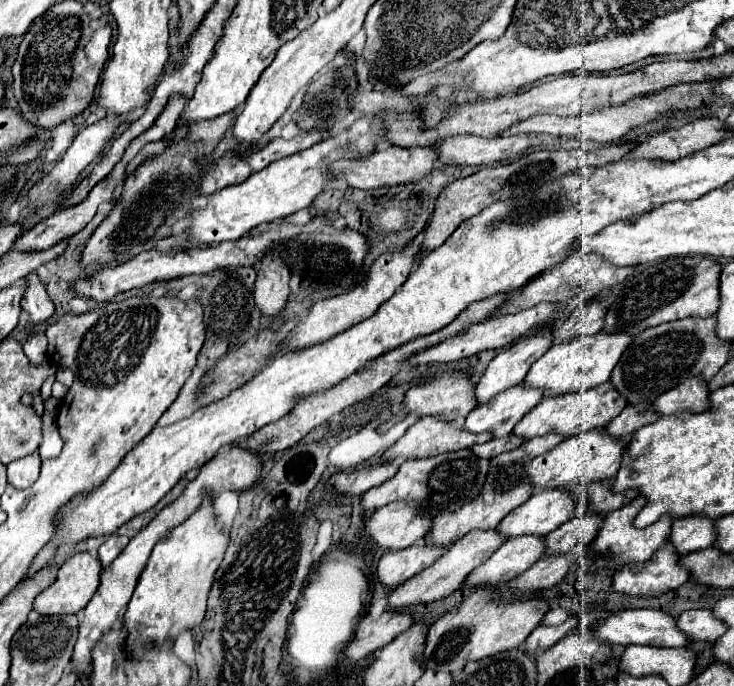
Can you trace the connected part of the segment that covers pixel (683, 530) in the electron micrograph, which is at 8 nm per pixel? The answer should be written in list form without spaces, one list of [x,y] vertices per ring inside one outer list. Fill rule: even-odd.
[[[683,516],[673,522],[669,542],[673,542],[677,552],[683,556],[713,546],[715,538],[717,538],[715,520],[707,516]]]

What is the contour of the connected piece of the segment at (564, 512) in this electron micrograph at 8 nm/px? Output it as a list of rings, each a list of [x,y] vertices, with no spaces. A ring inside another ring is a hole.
[[[569,488],[537,490],[525,504],[509,512],[497,530],[507,538],[515,538],[519,534],[547,536],[567,522],[579,510],[577,506],[579,504],[573,500]]]

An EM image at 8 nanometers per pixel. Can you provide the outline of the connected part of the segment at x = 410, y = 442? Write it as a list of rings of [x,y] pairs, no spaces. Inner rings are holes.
[[[423,416],[381,456],[381,460],[393,462],[397,458],[429,458],[451,450],[471,448],[473,444],[487,442],[491,438],[491,432],[471,434],[463,428],[455,428],[451,422],[445,422],[439,416]]]

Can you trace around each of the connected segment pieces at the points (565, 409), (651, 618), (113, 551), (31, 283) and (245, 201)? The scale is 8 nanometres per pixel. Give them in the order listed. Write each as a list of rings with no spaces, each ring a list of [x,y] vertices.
[[[611,382],[599,384],[597,388],[587,388],[585,392],[571,392],[565,396],[545,396],[535,408],[531,408],[523,420],[515,426],[515,434],[523,436],[525,440],[533,436],[543,436],[547,432],[557,432],[563,436],[577,436],[585,430],[607,426],[615,416],[621,414],[621,410],[627,406],[627,400],[617,388],[613,388]]]
[[[621,610],[593,628],[597,638],[609,644],[645,644],[645,646],[687,646],[689,636],[677,628],[673,616],[663,610]]]
[[[119,534],[109,536],[109,538],[101,544],[101,548],[99,548],[99,560],[101,560],[101,564],[103,564],[103,566],[109,566],[109,564],[123,552],[123,548],[127,546],[127,542],[129,542],[127,536],[119,536]]]
[[[35,272],[27,274],[25,280],[27,280],[27,290],[25,290],[25,296],[21,298],[21,308],[27,310],[31,316],[29,326],[35,326],[35,324],[51,318],[55,312],[55,306],[53,306],[51,298],[47,296],[45,284],[37,278]]]
[[[361,118],[347,132],[335,134],[333,138],[315,144],[305,152],[299,152],[299,156],[289,156],[289,160],[277,160],[269,164],[269,168],[255,172],[241,184],[233,184],[213,192],[205,208],[195,208],[189,214],[191,216],[191,224],[187,226],[189,240],[195,244],[219,244],[223,240],[237,240],[241,238],[241,234],[247,234],[257,224],[273,222],[289,214],[295,214],[297,210],[309,208],[313,198],[323,190],[325,182],[331,180],[329,176],[331,162],[341,158],[357,160],[361,156],[369,156],[371,152],[377,150],[377,146],[383,144],[383,140],[385,130],[381,128],[381,120]]]

